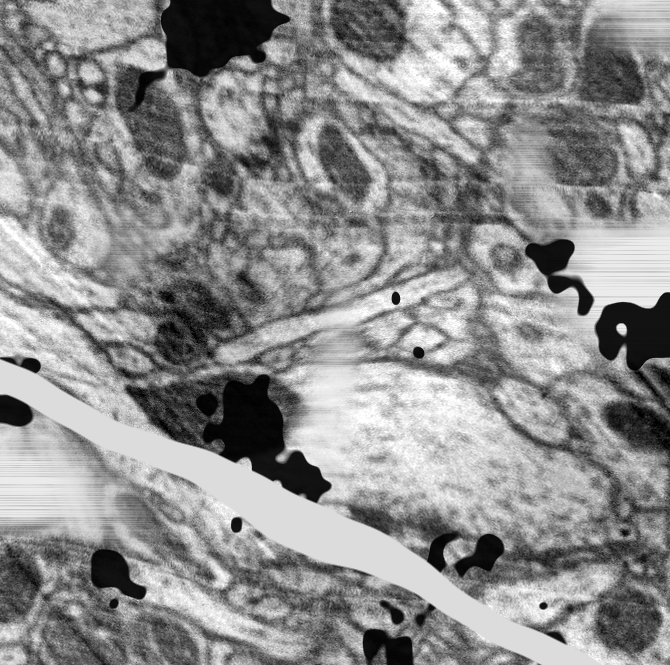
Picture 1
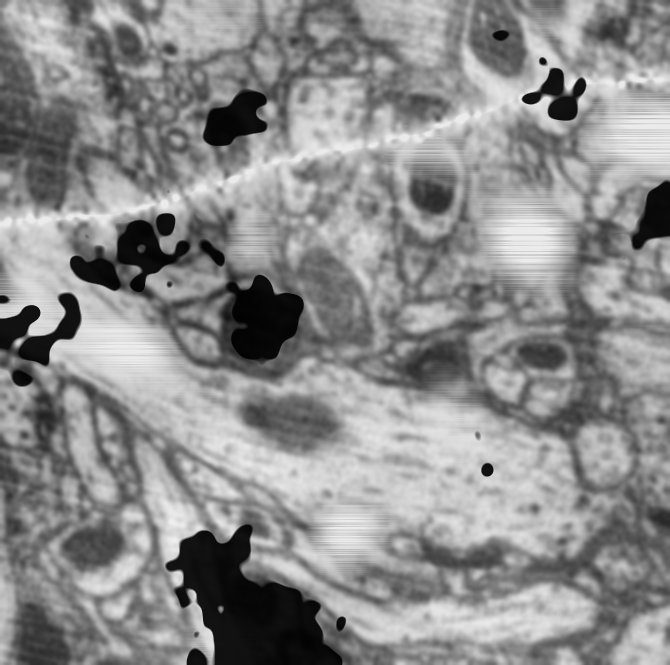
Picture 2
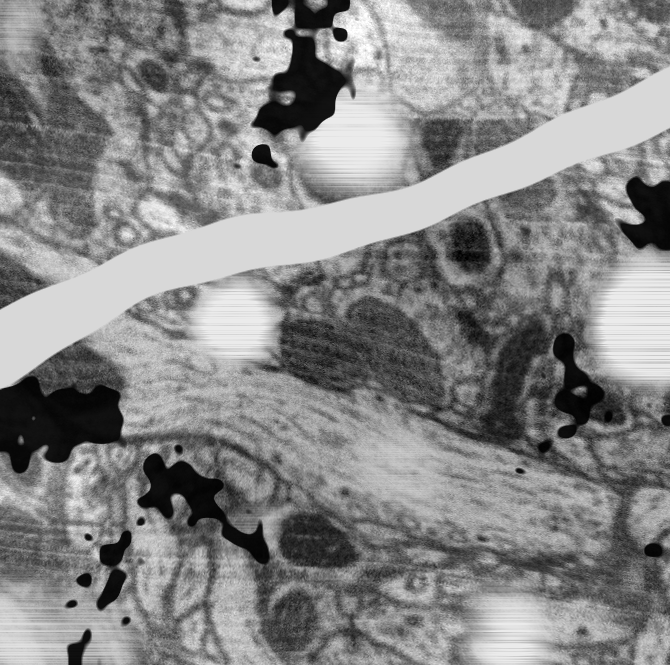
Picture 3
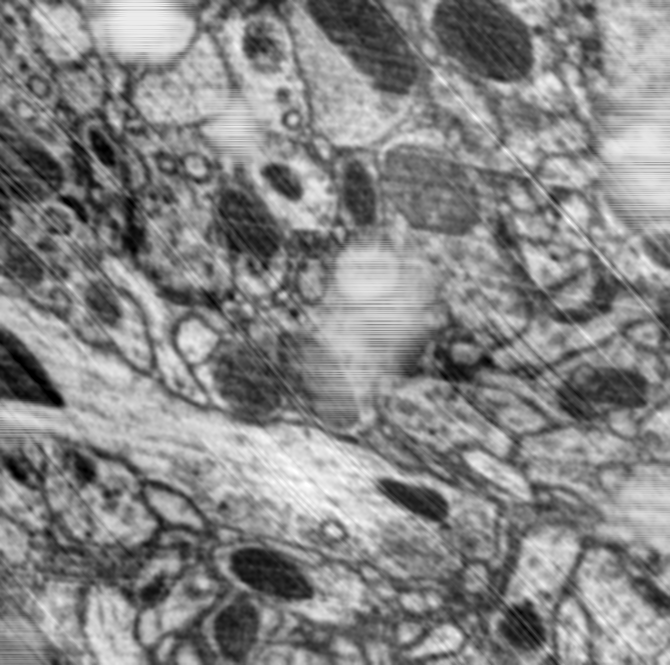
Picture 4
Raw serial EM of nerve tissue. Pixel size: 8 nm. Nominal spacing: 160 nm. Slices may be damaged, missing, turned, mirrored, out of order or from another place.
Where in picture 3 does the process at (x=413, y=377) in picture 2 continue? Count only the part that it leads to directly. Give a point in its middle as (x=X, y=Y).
(x=515, y=359)

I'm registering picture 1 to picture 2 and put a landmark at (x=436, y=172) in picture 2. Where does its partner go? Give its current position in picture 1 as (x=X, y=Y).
(x=349, y=178)

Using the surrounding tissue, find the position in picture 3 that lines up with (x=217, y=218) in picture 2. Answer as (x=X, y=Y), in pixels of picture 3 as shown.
(x=259, y=277)

